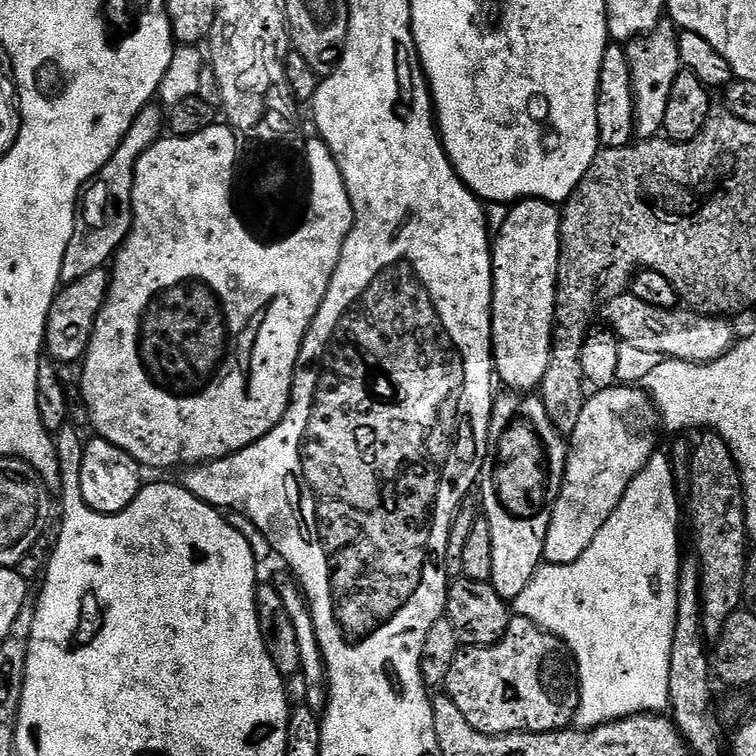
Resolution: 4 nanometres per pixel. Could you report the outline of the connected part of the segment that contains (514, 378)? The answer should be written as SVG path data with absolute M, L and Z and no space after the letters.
M548 200L517 201L492 238L492 360L495 373L520 394L539 389L549 370L560 272L559 207Z

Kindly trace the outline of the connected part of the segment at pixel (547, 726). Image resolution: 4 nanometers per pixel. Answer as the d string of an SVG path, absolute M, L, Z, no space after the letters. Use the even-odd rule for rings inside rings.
M518 615L509 619L508 632L496 644L468 646L457 652L443 687L454 706L462 710L466 722L487 736L505 736L508 732L559 732L575 721L576 709L580 707L578 676L564 641L545 632L533 620Z

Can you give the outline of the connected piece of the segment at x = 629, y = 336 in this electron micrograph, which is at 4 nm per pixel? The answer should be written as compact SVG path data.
M631 294L615 296L603 307L602 318L603 316L603 323L615 332L623 343L638 346L641 350L658 354L661 358L685 360L691 364L709 364L727 354L734 343L732 328L727 319L705 316L703 312L685 310L680 306L659 308L648 305Z

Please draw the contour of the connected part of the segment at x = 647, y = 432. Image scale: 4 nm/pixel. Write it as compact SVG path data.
M615 386L585 399L581 417L570 429L568 465L564 468L564 480L560 484L556 503L550 509L552 517L544 539L544 560L547 563L574 562L588 549L590 542L594 542L598 530L602 530L610 514L614 514L618 502L622 502L632 479L647 466L651 456L657 455L656 428L658 413L643 387Z

